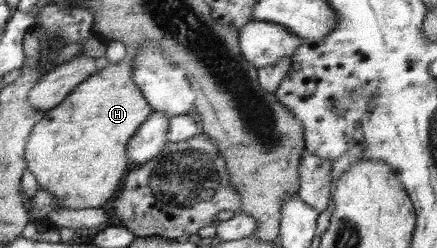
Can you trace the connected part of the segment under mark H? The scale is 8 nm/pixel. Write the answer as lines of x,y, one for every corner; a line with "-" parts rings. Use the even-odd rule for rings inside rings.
133,58
107,63
100,71
76,86
66,99
35,124
25,147
27,168
36,177
42,189
48,189
59,202
58,207
68,209
98,208
108,202
121,188
128,168
126,148
141,124
153,114
142,91
132,80

